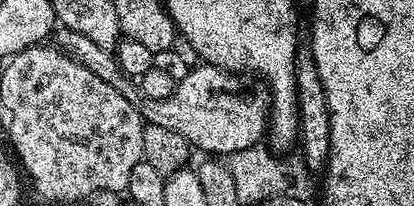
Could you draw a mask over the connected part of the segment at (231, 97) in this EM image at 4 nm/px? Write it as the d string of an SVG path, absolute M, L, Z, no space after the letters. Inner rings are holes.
M60 26L54 32L53 43L70 59L85 65L85 69L92 73L97 73L101 81L113 85L113 89L117 89L117 93L121 93L121 97L125 97L129 105L137 108L144 124L162 125L173 133L181 133L181 137L185 137L185 141L196 152L207 151L203 153L211 157L228 157L258 144L267 135L267 121L271 114L269 92L266 86L242 74L223 71L219 67L192 66L186 72L188 75L176 82L169 97L156 101L153 97L145 97L138 82L122 71L115 51L101 49L101 45L95 44L90 37L85 37L85 33Z

